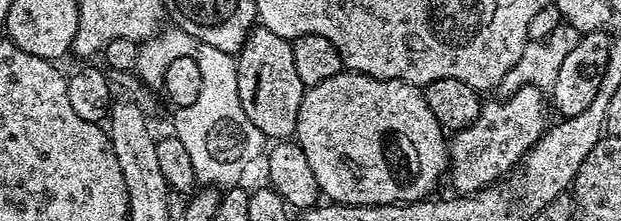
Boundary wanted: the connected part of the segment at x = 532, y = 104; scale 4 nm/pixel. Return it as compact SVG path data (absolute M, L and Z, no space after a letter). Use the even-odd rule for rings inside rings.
M534 86L522 87L510 97L495 97L495 102L483 101L480 116L472 120L468 128L457 131L448 142L448 178L454 181L454 186L459 195L474 194L483 190L490 183L497 183L506 173L505 170L521 162L528 151L537 144L542 134L548 129L546 122L546 108L548 98L541 89Z

